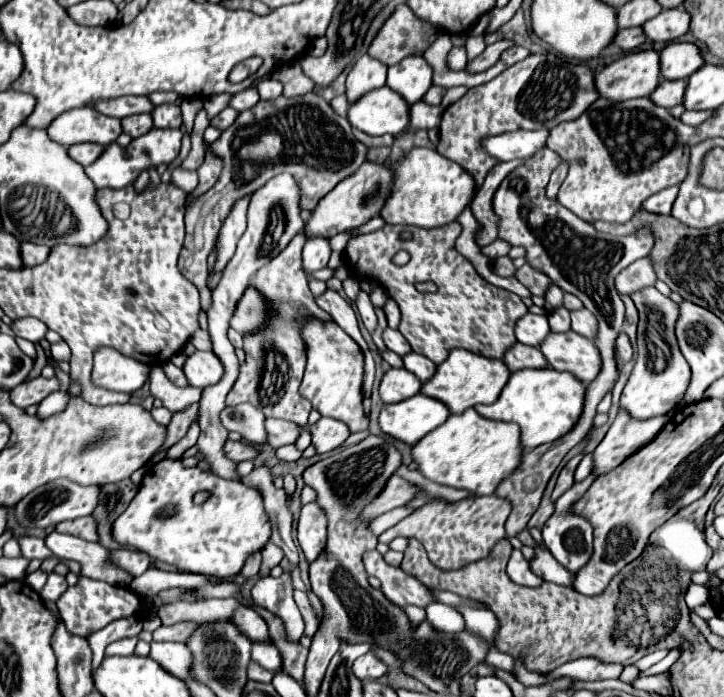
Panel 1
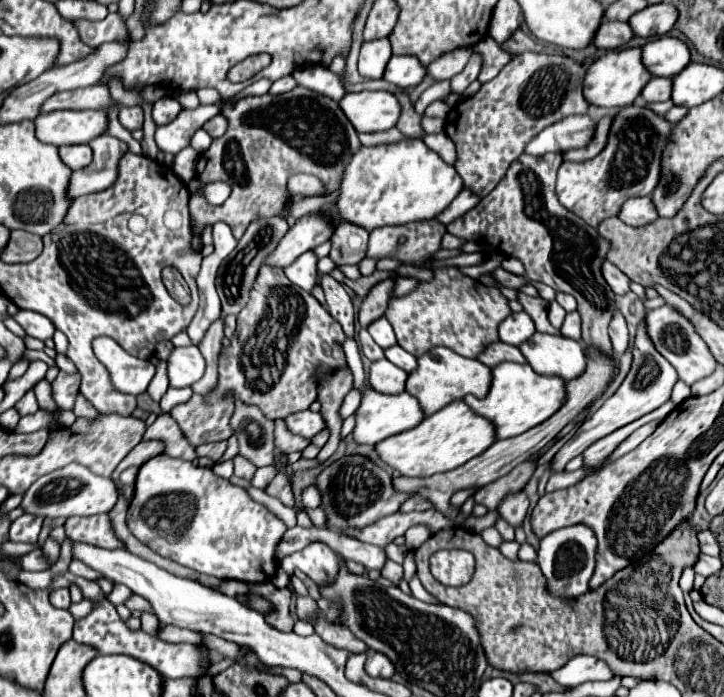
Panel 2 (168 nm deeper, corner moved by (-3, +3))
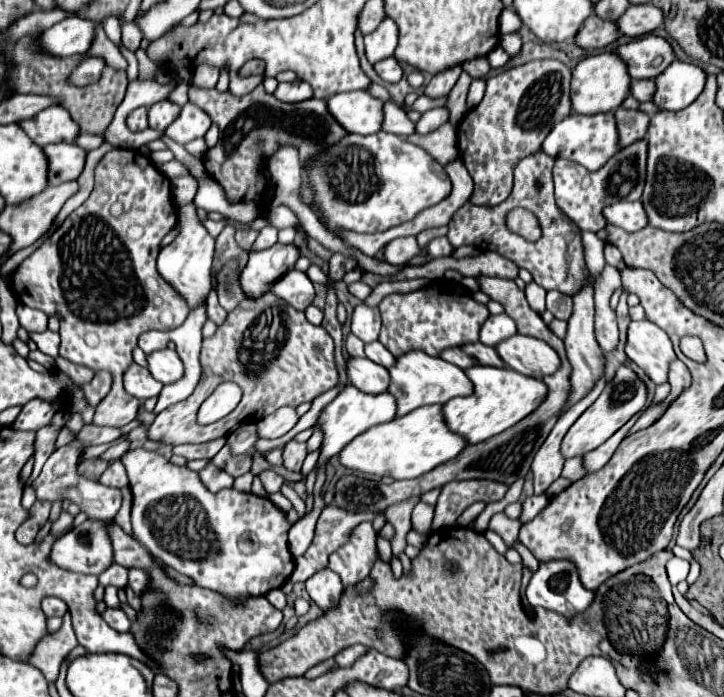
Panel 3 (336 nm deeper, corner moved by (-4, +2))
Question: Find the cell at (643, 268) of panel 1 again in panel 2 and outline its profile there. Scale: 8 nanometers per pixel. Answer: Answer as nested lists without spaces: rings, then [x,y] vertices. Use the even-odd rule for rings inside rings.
[[[606,261],[606,265],[602,265],[602,273],[604,273],[608,285],[614,289],[616,295],[624,295],[624,293],[630,291],[632,279],[630,279],[626,273],[622,273],[614,263]]]

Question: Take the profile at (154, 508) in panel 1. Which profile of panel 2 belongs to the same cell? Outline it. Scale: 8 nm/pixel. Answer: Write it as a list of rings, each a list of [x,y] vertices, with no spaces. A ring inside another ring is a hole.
[[[164,453],[140,467],[126,523],[132,535],[158,555],[204,575],[246,583],[274,577],[274,547],[286,531],[284,521],[256,503],[244,487]]]

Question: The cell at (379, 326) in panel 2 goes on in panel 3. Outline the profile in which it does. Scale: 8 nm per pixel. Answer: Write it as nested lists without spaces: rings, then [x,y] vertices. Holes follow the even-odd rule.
[[[367,304],[355,306],[351,316],[351,332],[357,338],[361,338],[363,342],[375,342],[379,334],[379,326],[381,326],[381,318],[377,308],[371,308]]]

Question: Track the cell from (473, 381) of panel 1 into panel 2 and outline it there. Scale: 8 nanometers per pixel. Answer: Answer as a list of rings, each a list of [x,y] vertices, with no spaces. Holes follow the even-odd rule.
[[[434,347],[422,357],[418,357],[418,369],[408,375],[406,391],[414,395],[420,401],[422,409],[426,409],[426,413],[430,415],[436,413],[438,409],[444,409],[456,399],[464,399],[466,395],[476,395],[478,399],[486,397],[486,393],[490,391],[490,381],[492,381],[492,369],[488,365],[480,363],[478,359],[462,357],[452,349]]]

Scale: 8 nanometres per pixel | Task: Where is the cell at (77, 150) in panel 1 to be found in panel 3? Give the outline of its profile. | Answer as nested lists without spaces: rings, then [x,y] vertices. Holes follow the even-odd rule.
[[[47,144],[43,146],[47,156],[47,182],[49,186],[59,186],[63,182],[77,180],[85,166],[85,150],[75,144]]]

